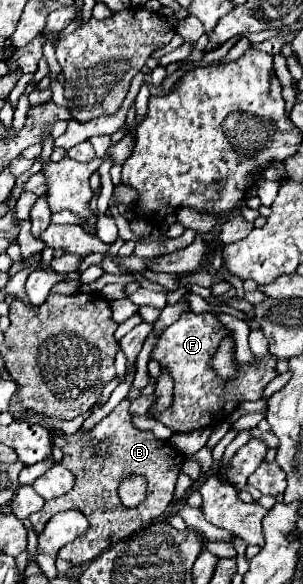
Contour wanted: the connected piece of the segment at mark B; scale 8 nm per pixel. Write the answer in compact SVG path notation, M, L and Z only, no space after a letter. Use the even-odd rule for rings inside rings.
M121 401L105 419L101 419L87 433L79 429L75 435L59 437L59 429L49 427L53 435L53 445L57 445L63 451L61 465L73 471L75 475L75 487L67 495L47 501L43 509L33 513L29 519L35 531L41 533L41 527L45 527L45 523L59 511L77 509L87 517L89 529L85 531L85 535L67 543L61 553L61 559L71 561L73 565L93 561L117 541L127 539L129 535L139 531L143 525L155 521L167 511L167 505L173 499L177 477L185 463L185 455L177 451L175 447L171 447L167 441L157 439L151 431L137 429L131 423L129 405L131 401ZM131 475L141 475L147 479L147 499L139 503L135 509L127 509L117 495L119 483Z

